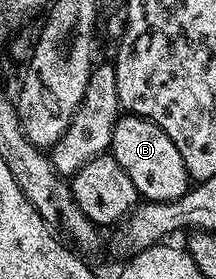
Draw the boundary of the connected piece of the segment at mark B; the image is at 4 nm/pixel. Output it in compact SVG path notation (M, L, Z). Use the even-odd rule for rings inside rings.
M119 115L112 130L109 155L114 156L116 162L120 162L124 174L132 178L132 186L136 186L143 201L156 204L172 202L189 192L192 187L190 175L184 166L184 158L180 158L180 150L176 150L172 138L168 138L168 134L160 130L160 126L142 116Z

